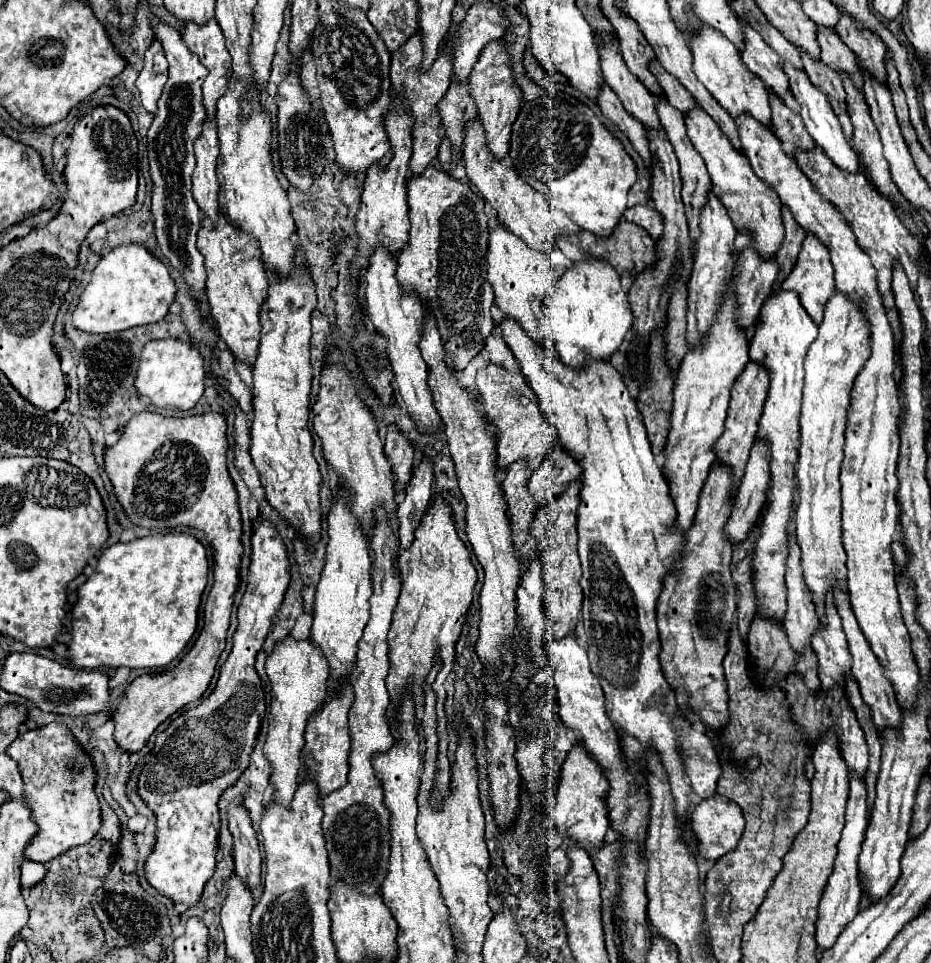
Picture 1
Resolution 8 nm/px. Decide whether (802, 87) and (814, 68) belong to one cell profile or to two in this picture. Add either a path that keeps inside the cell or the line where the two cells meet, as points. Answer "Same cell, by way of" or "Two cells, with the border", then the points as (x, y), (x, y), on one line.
Two cells, with the border (803, 68), (810, 75), (811, 81), (817, 87), (820, 87), (821, 91), (830, 96), (833, 109), (837, 112), (837, 117), (851, 144)

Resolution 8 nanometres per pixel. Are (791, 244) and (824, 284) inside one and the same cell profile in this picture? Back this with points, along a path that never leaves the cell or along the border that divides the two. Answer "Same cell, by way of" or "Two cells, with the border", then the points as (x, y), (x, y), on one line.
Two cells, with the border (780, 288), (781, 283), (793, 270), (803, 241), (809, 233)

